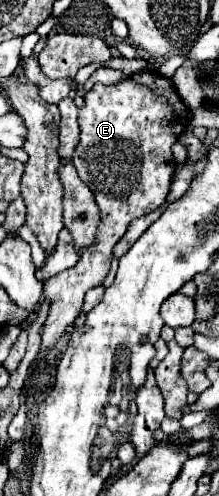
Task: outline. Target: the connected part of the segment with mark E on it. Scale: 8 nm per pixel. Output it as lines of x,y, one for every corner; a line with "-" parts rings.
157,71
131,75
119,85
95,83
85,93
85,105
79,111
81,141
73,155
73,165
81,181
93,191
99,207
99,225
93,243
83,251
81,261
47,279
43,297
49,301
47,321
41,327
41,347
37,359
43,359
57,345
65,329
77,319
83,297
89,289
103,285
113,259
115,243
125,235
129,223
149,215
167,199
175,159
171,145
177,141
189,121
189,109
171,89
169,81

